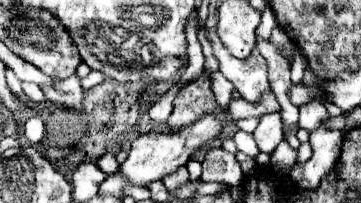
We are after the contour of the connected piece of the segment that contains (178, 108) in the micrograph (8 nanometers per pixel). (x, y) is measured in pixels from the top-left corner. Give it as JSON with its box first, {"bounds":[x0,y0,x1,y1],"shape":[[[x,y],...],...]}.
{"bounds":[167,74,219,132],"shape":[[[201,74],[193,82],[185,84],[181,92],[175,96],[175,108],[173,114],[169,116],[167,124],[173,132],[191,126],[195,120],[219,112],[219,106],[215,102],[213,90],[211,90],[211,76]]]}

